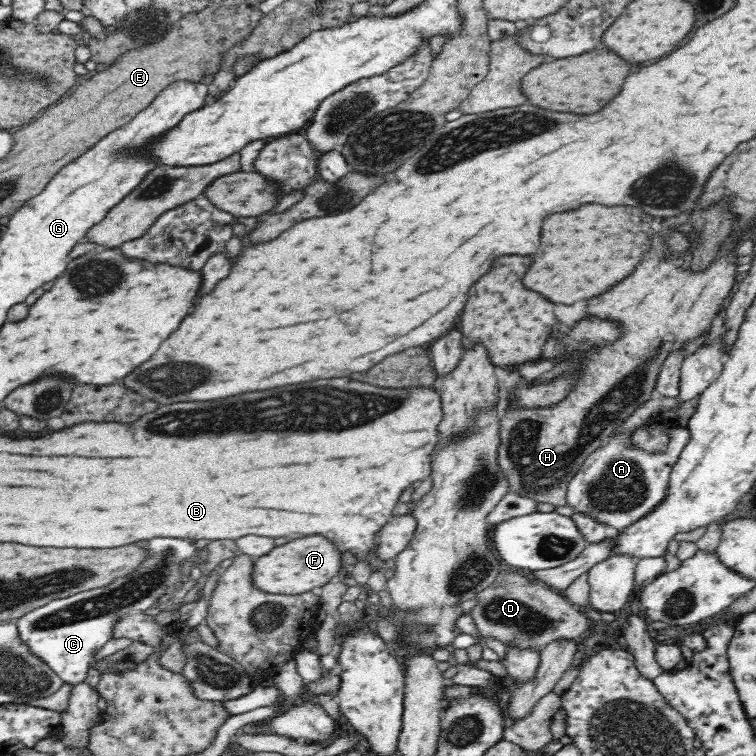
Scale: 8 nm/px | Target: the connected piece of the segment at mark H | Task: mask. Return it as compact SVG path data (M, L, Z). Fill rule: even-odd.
M658 234L658 236L654 238L654 250L656 250L656 256L654 256L654 258L650 256L650 260L642 262L642 264L636 268L636 272L634 272L632 276L628 276L624 282L620 282L620 284L618 284L618 288L616 288L614 292L610 292L610 294L604 298L604 302L602 302L602 304L598 304L598 306L592 306L592 308L590 308L590 312L594 312L594 314L598 314L598 316L610 316L610 318L624 320L624 322L628 324L628 336L626 336L622 342L618 342L616 346L612 346L612 348L608 348L608 350L600 352L598 356L592 356L592 360L588 362L588 368L586 368L586 380L584 380L584 382L582 382L582 384L580 384L580 386L578 386L578 388L570 394L570 398L566 398L562 404L558 404L558 406L554 406L554 408L550 408L550 410L542 410L542 412L538 412L538 410L514 410L514 412L508 412L508 414L504 416L504 420L502 420L502 432L500 432L502 444L500 444L500 450L498 450L498 460L500 460L500 468L504 470L504 474L508 476L510 484L512 484L512 490L520 492L522 496L526 496L527 498L540 503L567 506L569 504L567 502L568 483L572 480L572 478L574 478L574 475L578 472L582 463L586 460L586 457L590 456L590 454L592 454L595 450L598 450L598 447L606 445L607 440L626 421L626 418L629 418L632 414L634 414L634 412L636 412L637 408L641 408L646 402L649 402L652 398L654 398L662 366L668 359L670 352L676 350L677 348L686 346L687 342L698 337L700 332L710 330L712 319L715 314L719 312L720 304L722 304L724 298L728 296L728 292L730 292L730 288L732 288L732 285L735 282L734 277L736 276L736 266L734 261L736 256L733 255L732 252L736 248L736 245L732 246L732 248L722 250L722 254L720 254L720 256L716 256L716 260L710 264L710 268L708 268L706 272L702 272L702 274L690 274L690 272L680 272L680 268L672 266L672 264L670 264L670 260L668 260L668 262L664 262L664 260L660 260L660 258L658 258L658 256L660 256L660 248L662 248L662 240L660 240L660 236L662 236L662 234Z

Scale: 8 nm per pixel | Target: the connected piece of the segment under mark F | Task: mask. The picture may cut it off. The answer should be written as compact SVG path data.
M306 536L300 540L292 540L284 546L278 546L268 556L262 556L254 566L254 585L264 592L283 595L320 590L332 578L336 578L344 567L342 550L324 536Z

